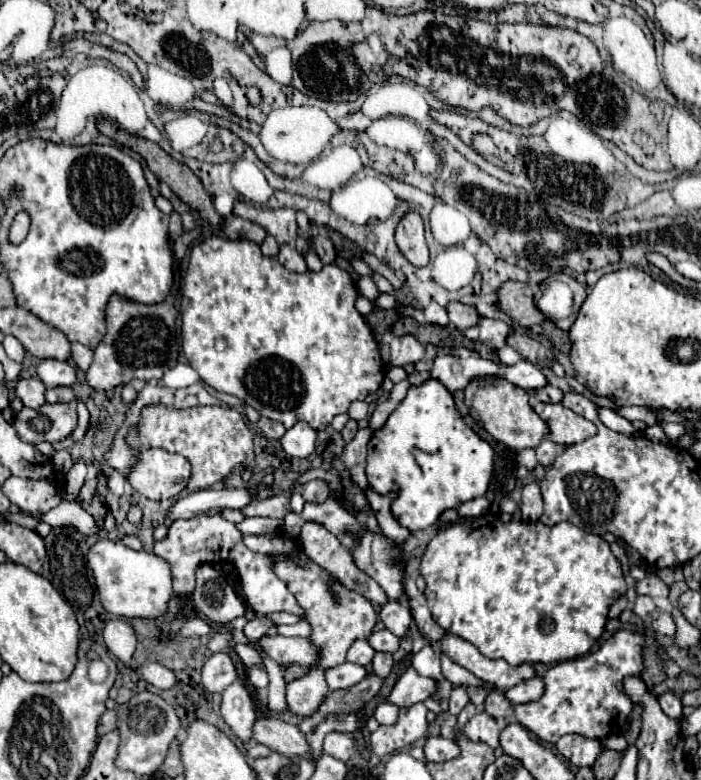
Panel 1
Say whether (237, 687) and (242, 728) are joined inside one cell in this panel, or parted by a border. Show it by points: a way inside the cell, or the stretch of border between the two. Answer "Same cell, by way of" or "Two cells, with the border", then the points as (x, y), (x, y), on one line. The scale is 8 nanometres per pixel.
Same cell, by way of (245, 706)

